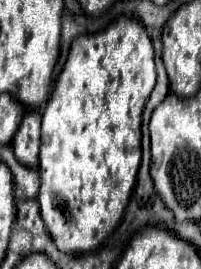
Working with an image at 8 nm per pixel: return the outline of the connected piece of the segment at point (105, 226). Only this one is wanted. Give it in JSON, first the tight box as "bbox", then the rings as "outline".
{"bbox":[40,18,154,252],"outline":[[[118,18],[96,36],[78,36],[42,114],[40,136],[40,214],[60,252],[92,252],[118,226],[140,168],[140,120],[154,88],[152,40],[136,18]]]}

